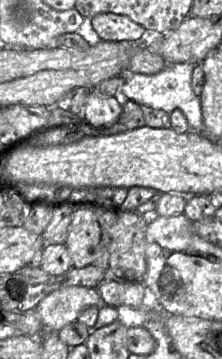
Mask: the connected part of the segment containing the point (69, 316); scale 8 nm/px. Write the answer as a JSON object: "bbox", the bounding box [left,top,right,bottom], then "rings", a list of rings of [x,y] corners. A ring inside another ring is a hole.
{"bbox":[36,286,104,332],"rings":[[[71,286],[56,290],[36,306],[44,331],[58,332],[77,321],[80,313],[91,306],[104,306],[97,288]]]}

